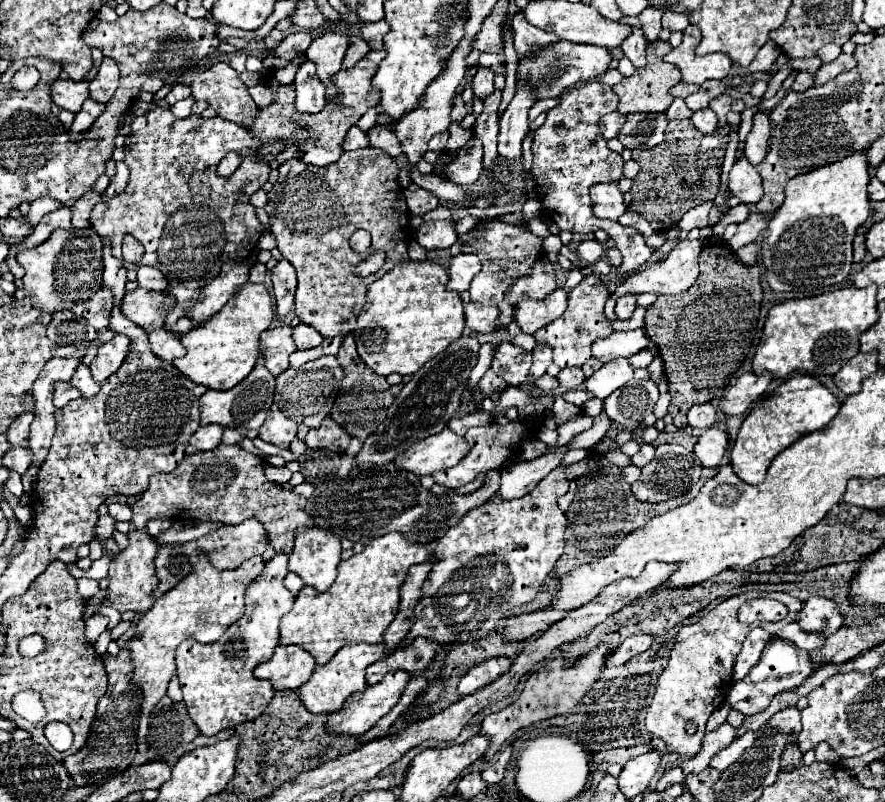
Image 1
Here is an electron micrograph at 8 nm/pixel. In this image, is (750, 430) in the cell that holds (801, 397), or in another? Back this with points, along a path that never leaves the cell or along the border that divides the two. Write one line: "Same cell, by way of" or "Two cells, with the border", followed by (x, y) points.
Same cell, by way of (774, 414)

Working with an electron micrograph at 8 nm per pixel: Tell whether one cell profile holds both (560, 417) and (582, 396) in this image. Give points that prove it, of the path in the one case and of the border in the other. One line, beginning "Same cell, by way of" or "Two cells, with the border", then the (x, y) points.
Two cells, with the border (560, 394), (563, 396), (563, 399), (567, 401), (567, 403), (572, 403), (573, 405), (582, 408)

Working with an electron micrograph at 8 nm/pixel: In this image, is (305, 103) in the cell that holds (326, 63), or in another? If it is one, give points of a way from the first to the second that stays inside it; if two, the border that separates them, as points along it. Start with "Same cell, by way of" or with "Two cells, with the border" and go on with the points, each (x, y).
Two cells, with the border (308, 60), (315, 63), (317, 68), (317, 76), (319, 76), (321, 78), (321, 81), (325, 84), (326, 102)

